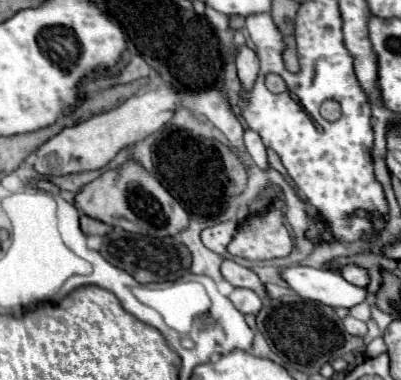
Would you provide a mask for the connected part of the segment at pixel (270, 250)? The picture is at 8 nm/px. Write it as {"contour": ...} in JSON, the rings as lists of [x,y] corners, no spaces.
{"contour":[[[273,203],[265,213],[253,215],[241,225],[229,243],[227,251],[253,261],[265,261],[288,256],[292,239],[281,217],[279,203]]]}

